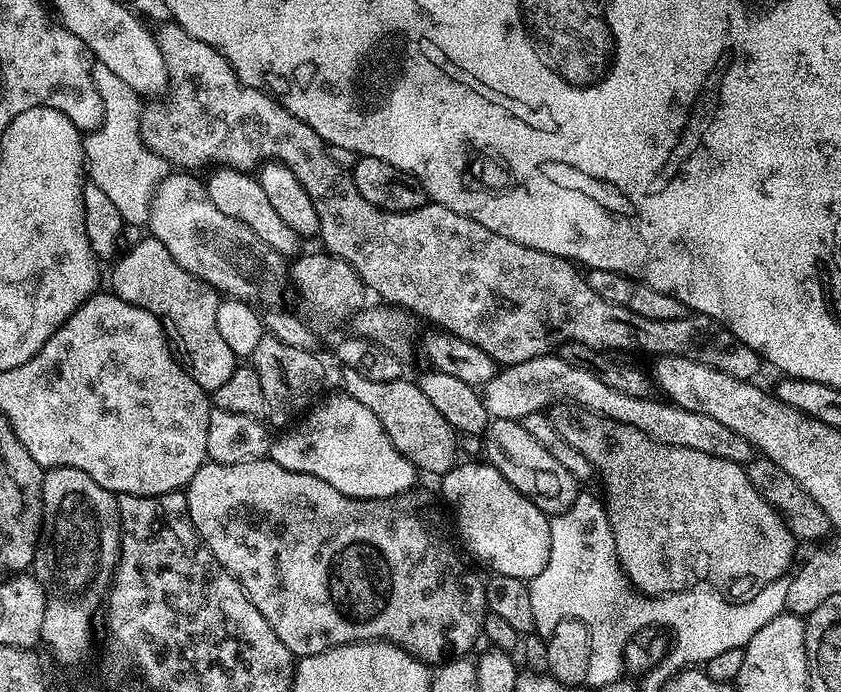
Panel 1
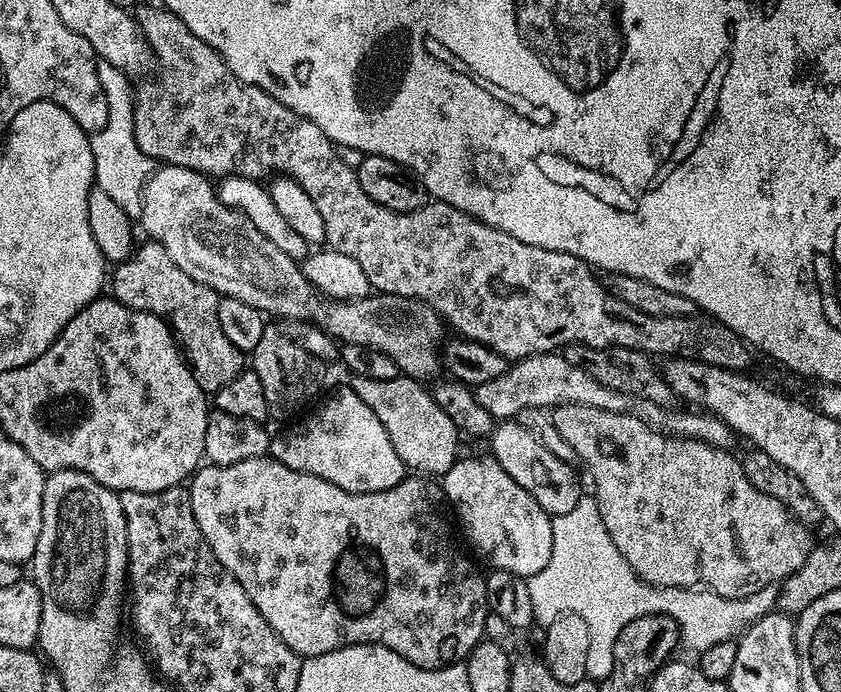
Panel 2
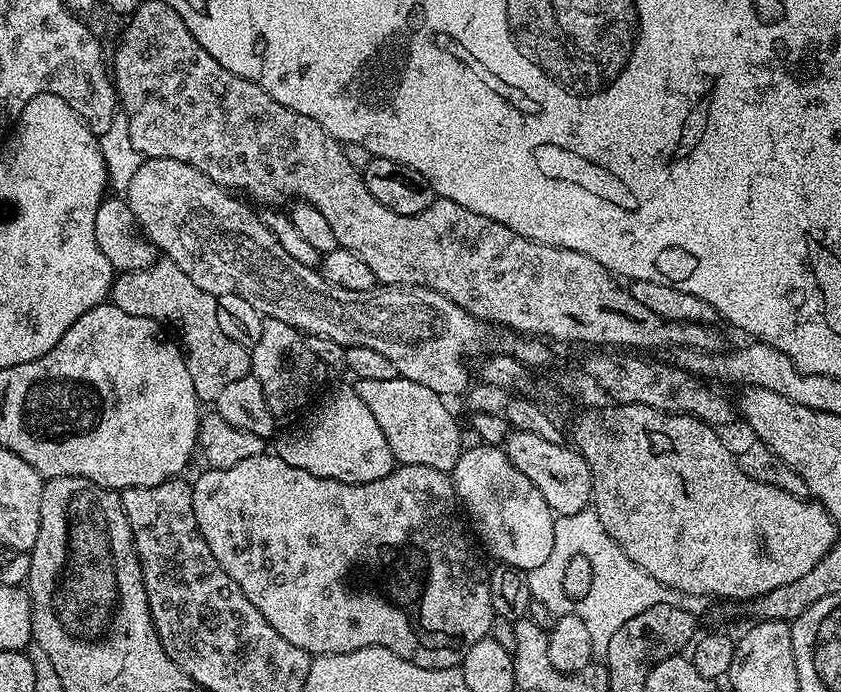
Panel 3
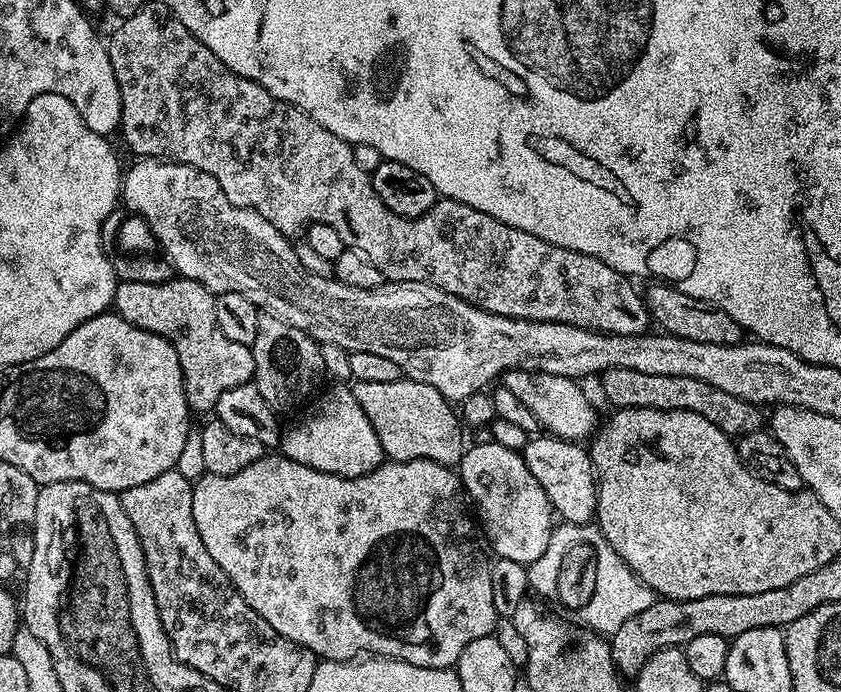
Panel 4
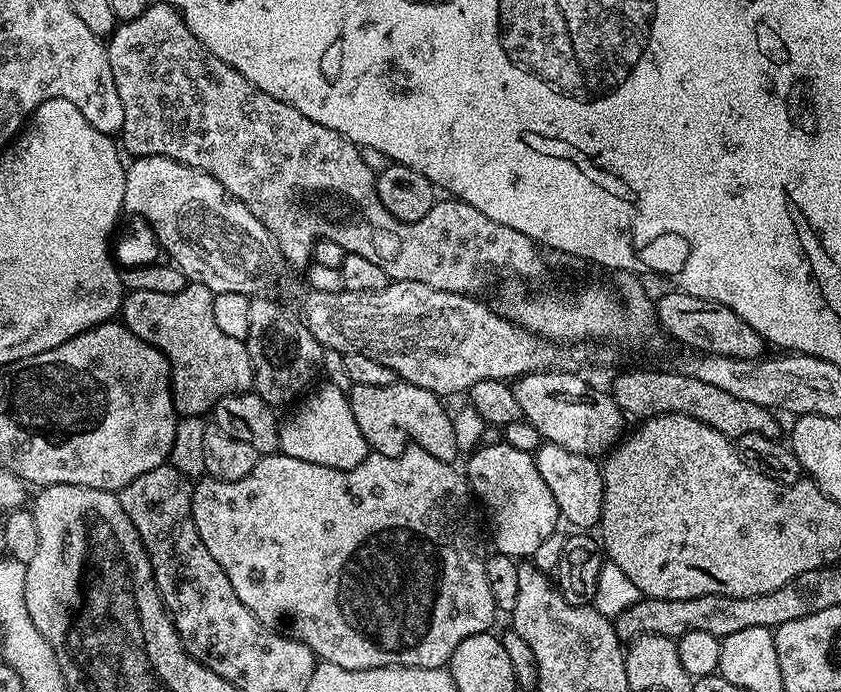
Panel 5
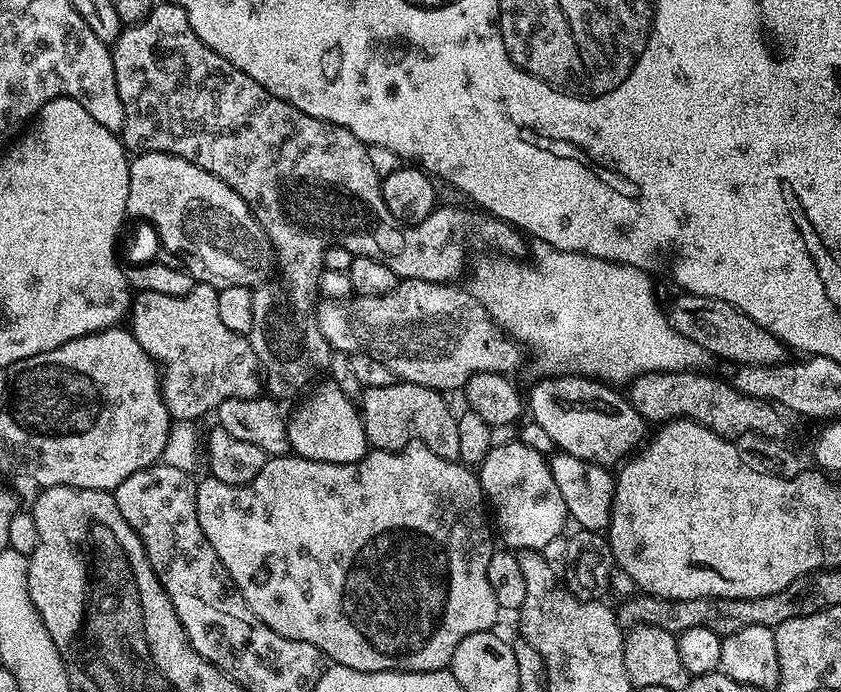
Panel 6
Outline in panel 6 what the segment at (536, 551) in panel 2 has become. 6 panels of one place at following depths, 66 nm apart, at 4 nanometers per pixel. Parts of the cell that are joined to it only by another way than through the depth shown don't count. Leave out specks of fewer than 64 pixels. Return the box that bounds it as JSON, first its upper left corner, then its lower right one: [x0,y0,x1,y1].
[478,442,569,549]

